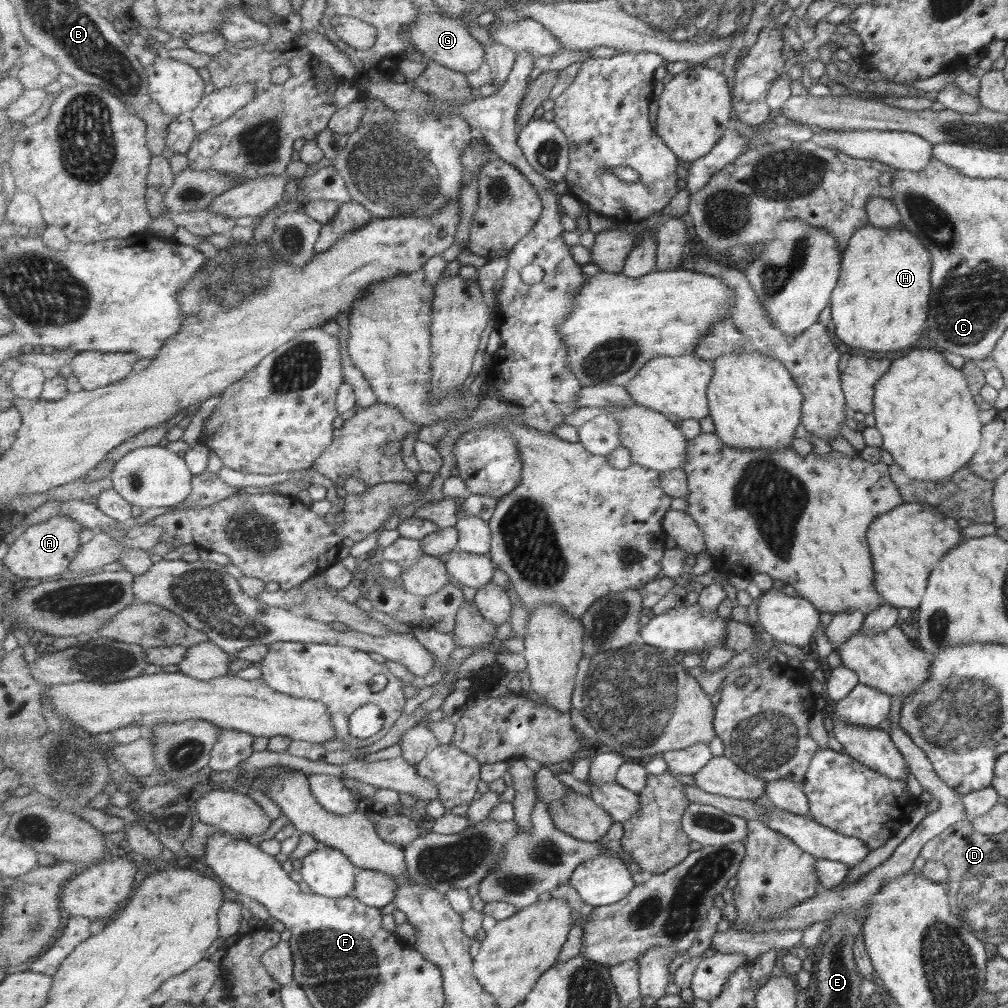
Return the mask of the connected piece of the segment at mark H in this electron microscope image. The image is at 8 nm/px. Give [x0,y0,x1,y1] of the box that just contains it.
[828,222,929,352]

